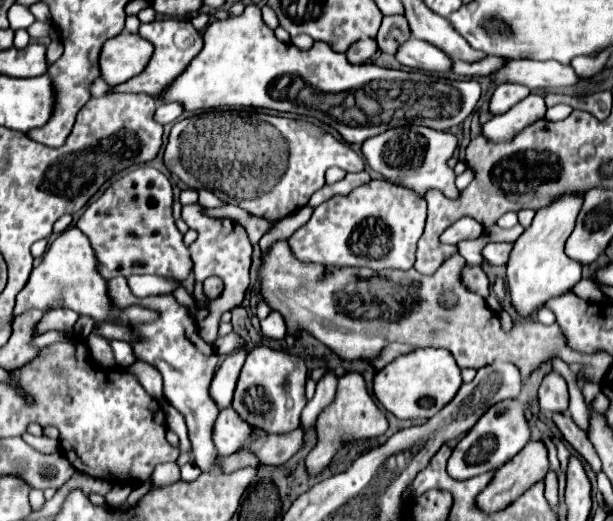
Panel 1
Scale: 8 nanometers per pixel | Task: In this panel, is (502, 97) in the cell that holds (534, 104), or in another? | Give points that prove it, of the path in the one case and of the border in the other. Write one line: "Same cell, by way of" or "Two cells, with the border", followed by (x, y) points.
Two cells, with the border (494, 115), (508, 112), (510, 108), (513, 108), (524, 100), (526, 96), (529, 96), (531, 91)

